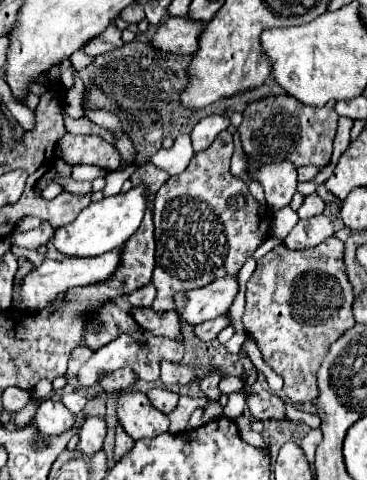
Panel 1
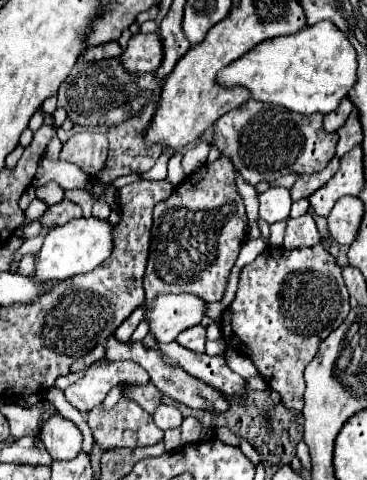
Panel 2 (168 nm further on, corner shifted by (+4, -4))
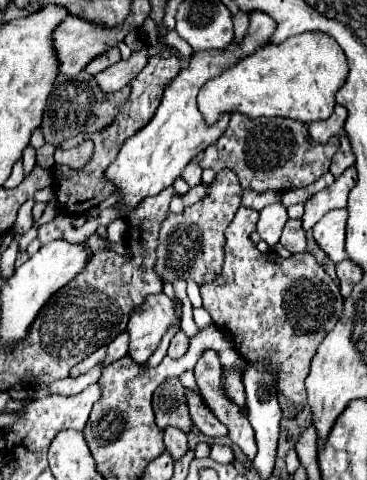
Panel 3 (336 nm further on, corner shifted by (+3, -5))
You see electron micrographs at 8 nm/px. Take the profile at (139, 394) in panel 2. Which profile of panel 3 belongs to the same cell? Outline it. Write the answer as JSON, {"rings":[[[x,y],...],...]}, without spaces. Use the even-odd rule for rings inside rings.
{"rings":[[[168,378],[156,388],[152,406],[156,414],[156,424],[160,428],[176,426],[188,432],[194,426],[188,414],[188,406],[184,406],[184,386],[178,378]]]}

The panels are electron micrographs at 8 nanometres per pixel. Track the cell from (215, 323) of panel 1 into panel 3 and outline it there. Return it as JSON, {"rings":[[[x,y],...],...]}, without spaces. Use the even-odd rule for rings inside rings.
{"rings":[[[178,330],[170,342],[170,348],[168,348],[168,356],[170,358],[180,358],[186,350],[188,350],[188,344],[190,344],[190,336],[186,336],[182,330]]]}

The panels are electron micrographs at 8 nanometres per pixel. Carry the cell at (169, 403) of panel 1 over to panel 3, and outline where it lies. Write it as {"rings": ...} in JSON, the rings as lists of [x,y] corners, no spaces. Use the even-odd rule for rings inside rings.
{"rings":[[[174,426],[164,428],[164,444],[166,444],[166,450],[172,454],[174,460],[178,460],[188,450],[186,434],[182,430],[176,430]]]}

